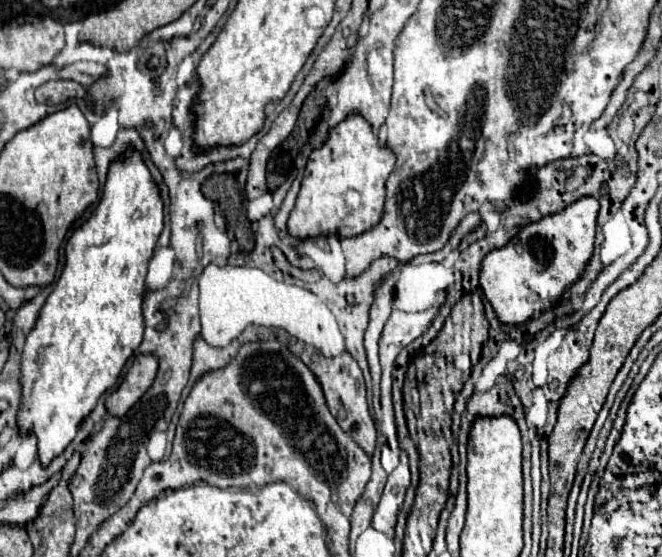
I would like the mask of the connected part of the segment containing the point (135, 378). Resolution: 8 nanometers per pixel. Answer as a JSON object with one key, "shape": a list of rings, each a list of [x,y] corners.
{"shape":[[[137,354],[127,370],[121,386],[105,400],[105,408],[111,416],[125,416],[127,410],[147,392],[157,374],[157,358],[153,354]]]}

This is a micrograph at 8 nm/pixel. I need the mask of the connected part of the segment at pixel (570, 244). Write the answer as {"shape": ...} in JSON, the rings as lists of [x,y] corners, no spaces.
{"shape":[[[583,196],[571,202],[563,212],[545,216],[519,228],[503,248],[487,252],[481,260],[479,282],[493,312],[503,324],[523,324],[539,312],[551,308],[565,288],[573,284],[585,270],[593,254],[599,202]]]}

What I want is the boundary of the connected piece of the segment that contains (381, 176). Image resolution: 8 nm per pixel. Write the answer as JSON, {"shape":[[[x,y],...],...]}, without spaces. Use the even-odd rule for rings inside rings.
{"shape":[[[349,112],[335,128],[329,130],[323,146],[309,154],[301,190],[287,228],[295,238],[309,236],[357,236],[373,228],[383,214],[385,180],[395,166],[395,154],[381,146],[371,124],[357,112]]]}

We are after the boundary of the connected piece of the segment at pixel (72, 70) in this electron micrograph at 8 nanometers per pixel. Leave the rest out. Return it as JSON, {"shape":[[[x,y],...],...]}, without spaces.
{"shape":[[[75,62],[75,64],[67,64],[59,70],[59,78],[63,80],[73,80],[79,82],[81,86],[91,86],[99,76],[103,76],[107,72],[107,68],[103,64],[97,62]]]}

